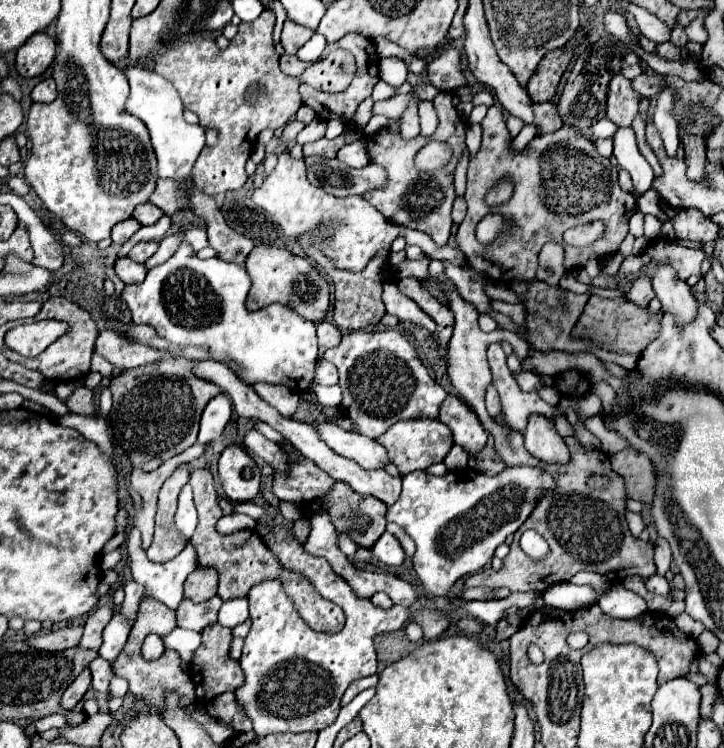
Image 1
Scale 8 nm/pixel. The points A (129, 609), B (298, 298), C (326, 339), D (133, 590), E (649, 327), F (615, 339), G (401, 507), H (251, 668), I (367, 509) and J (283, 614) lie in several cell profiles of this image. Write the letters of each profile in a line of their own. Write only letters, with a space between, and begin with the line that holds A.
A D
B
C
E F
G
H J
I

